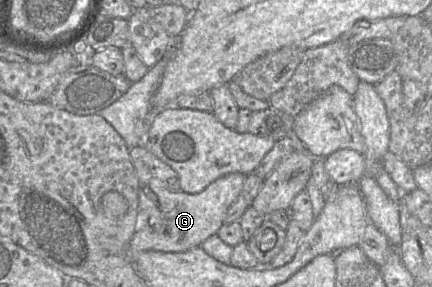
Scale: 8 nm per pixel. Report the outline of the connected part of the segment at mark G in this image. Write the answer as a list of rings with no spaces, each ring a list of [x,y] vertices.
[[[230,173],[195,194],[139,182],[135,233],[128,248],[132,262],[133,257],[141,251],[183,252],[200,246],[223,225],[228,208],[241,194],[245,178],[246,175],[242,173]]]

